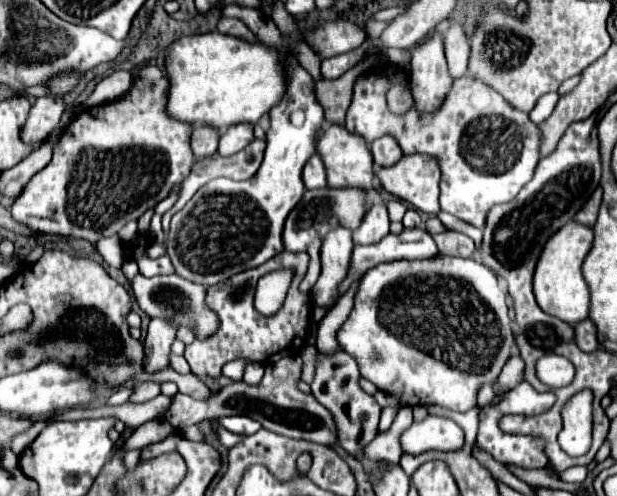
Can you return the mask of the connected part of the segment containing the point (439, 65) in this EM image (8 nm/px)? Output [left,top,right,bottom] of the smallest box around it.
[410,35,452,113]

